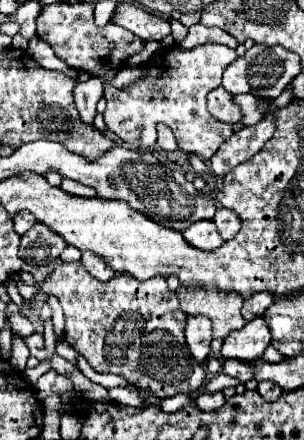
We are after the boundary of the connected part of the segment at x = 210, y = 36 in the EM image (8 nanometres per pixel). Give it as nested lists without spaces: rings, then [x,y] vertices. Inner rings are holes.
[[[197,23],[197,25],[189,27],[189,35],[179,43],[179,47],[191,49],[191,47],[197,47],[201,43],[221,43],[221,45],[227,45],[231,49],[235,49],[239,45],[237,39],[233,39],[229,33],[221,31],[219,27],[203,27],[201,23]]]

